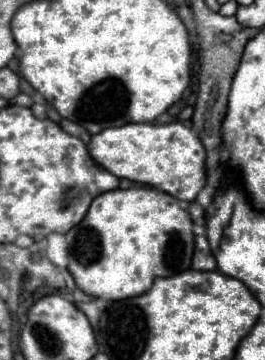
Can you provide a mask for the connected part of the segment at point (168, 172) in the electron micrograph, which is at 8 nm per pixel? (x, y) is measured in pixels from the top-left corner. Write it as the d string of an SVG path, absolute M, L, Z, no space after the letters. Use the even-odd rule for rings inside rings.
M181 122L103 128L99 134L91 136L87 148L91 158L117 178L147 184L183 202L193 202L205 186L205 148L197 134Z

